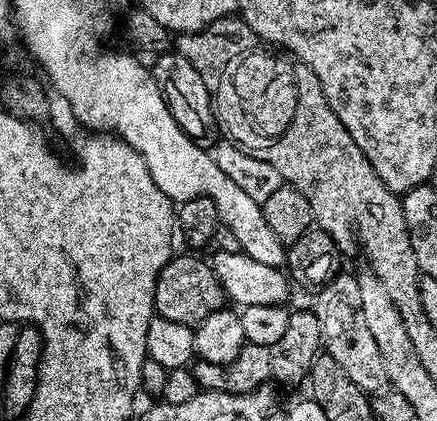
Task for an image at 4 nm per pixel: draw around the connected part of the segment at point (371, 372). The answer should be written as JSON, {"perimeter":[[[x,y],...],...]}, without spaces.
{"perimeter":[[[339,274],[329,280],[324,287],[317,289],[318,296],[312,304],[312,310],[320,322],[322,348],[325,355],[336,358],[336,363],[343,368],[344,374],[356,382],[367,394],[378,394],[387,387],[384,358],[380,358],[380,350],[376,347],[376,338],[368,331],[368,322],[364,322],[362,303],[360,302],[360,286],[357,275]]]}

